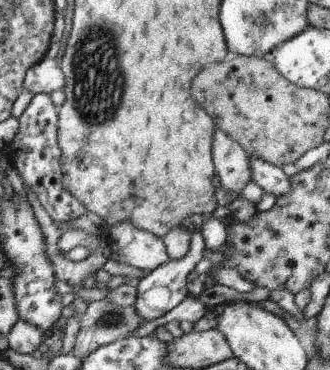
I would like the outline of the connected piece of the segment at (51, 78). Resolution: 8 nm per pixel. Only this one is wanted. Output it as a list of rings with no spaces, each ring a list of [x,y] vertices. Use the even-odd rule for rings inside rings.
[[[45,56],[43,60],[34,64],[24,78],[24,90],[36,95],[37,93],[51,94],[55,90],[64,88],[65,75],[60,64],[54,58]]]

